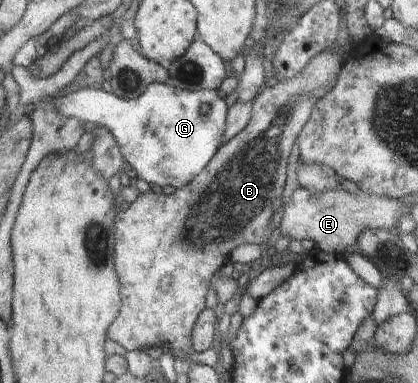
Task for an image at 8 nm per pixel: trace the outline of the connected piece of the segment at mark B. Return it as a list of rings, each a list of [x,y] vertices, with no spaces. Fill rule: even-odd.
[[[347,42],[337,49],[326,49],[311,58],[298,76],[285,78],[273,87],[265,84],[253,99],[250,122],[235,137],[220,145],[219,152],[199,176],[170,195],[157,195],[151,189],[140,193],[126,211],[117,214],[117,273],[121,273],[121,297],[125,297],[125,301],[123,309],[119,309],[121,317],[117,317],[109,328],[111,341],[119,343],[127,352],[148,351],[152,347],[192,350],[193,327],[200,313],[209,307],[209,286],[215,273],[233,261],[233,253],[237,253],[241,245],[255,243],[264,248],[269,239],[269,219],[281,205],[289,153],[295,137],[303,131],[317,102],[332,92],[341,68],[349,58],[351,46]],[[284,107],[289,107],[289,115],[277,129],[277,116]]]

